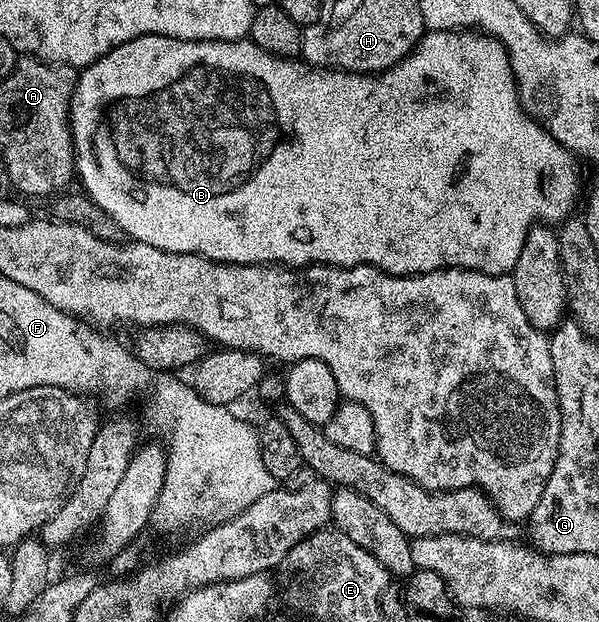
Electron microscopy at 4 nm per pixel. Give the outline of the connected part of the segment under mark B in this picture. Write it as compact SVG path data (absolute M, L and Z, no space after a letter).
M464 29L464 30L462 30L462 31L427 31L427 32L426 32L426 33L424 33L424 34L423 34L423 35L422 35L422 37L420 37L420 38L419 38L419 44L418 44L418 45L416 45L416 47L415 47L415 48L413 48L413 49L412 49L412 51L410 51L410 53L408 53L408 54L407 54L407 55L406 55L406 57L405 57L405 58L403 58L403 59L402 59L402 61L400 61L400 63L398 63L398 64L397 64L397 65L393 65L393 66L392 66L392 67L390 67L390 68L389 68L389 69L385 69L385 70L384 70L384 71L376 71L376 72L374 72L374 73L372 73L372 74L370 74L370 75L358 75L358 73L357 73L357 72L355 72L355 71L331 71L331 70L330 70L330 69L329 69L329 68L327 68L327 67L313 67L313 66L311 66L311 64L309 64L309 63L304 63L304 62L303 62L303 60L302 60L302 58L299 58L299 57L296 57L296 58L294 58L294 59L282 59L282 58L281 58L281 57L277 57L277 56L276 56L276 55L274 55L274 54L273 54L273 53L265 53L265 52L264 52L264 51L263 51L263 50L261 50L261 48L259 48L259 47L258 47L258 46L257 46L257 45L256 45L256 44L255 44L255 43L253 43L253 42L251 42L251 40L250 40L250 38L246 38L246 39L174 39L174 38L173 38L173 37L165 37L165 36L164 36L164 35L142 35L142 36L141 36L141 37L137 37L137 38L136 38L136 39L134 39L134 40L133 40L133 41L125 41L125 42L124 42L124 43L122 43L122 44L121 44L121 45L117 45L117 46L116 46L116 47L115 47L115 48L114 48L114 49L112 49L112 50L111 50L111 51L110 51L110 52L109 52L109 53L105 53L105 54L104 54L104 55L103 55L103 56L101 56L101 58L99 58L99 59L98 59L98 60L97 60L97 61L93 61L93 62L92 62L92 63L90 63L90 64L89 64L89 66L88 66L88 67L85 67L85 68L82 68L82 70L80 70L80 71L79 71L79 72L78 72L78 75L77 75L77 78L76 78L76 80L75 80L75 85L74 85L74 87L72 87L72 88L71 88L71 114L70 114L70 116L69 116L69 122L70 122L70 125L71 125L71 144L72 144L72 145L73 145L73 149L74 149L74 150L75 150L75 175L76 175L76 176L77 176L77 179L80 179L80 181L81 181L81 182L83 182L83 184L81 184L81 187L82 187L82 190L83 190L83 191L84 191L84 192L85 192L85 194L86 194L86 195L88 195L88 197L90 197L90 198L91 198L91 199L92 199L92 200L93 200L93 201L94 201L94 203L96 203L96 204L97 204L97 205L101 205L101 209L105 209L105 213L109 213L109 214L110 214L110 215L111 215L111 216L112 216L112 217L113 217L113 221L117 221L117 225L121 225L121 229L122 229L122 230L123 230L123 234L124 234L124 236L127 236L127 237L130 237L130 238L131 238L131 239L132 239L132 240L134 240L134 242L137 242L137 243L148 243L148 244L149 244L149 245L153 245L153 246L154 246L154 247L156 247L156 248L157 248L157 249L165 249L165 250L166 250L166 251L168 251L168 252L169 252L169 253L185 253L185 254L186 254L186 255L203 255L203 256L204 256L204 257L206 257L206 259L211 259L211 260L213 260L213 262L215 262L215 263L240 263L240 264L241 264L241 265L253 265L253 264L254 264L254 263L258 263L258 264L260 264L260 265L282 265L282 266L284 266L284 267L289 267L289 268L292 268L292 269L302 269L302 268L305 268L305 267L309 267L309 266L312 266L312 265L326 265L326 266L328 266L328 267L362 267L362 266L364 266L364 265L366 265L366 266L368 266L368 267L378 267L378 268L379 268L379 270L380 270L380 271L386 271L386 272L387 272L387 274L389 274L389 275L424 275L424 273L426 273L426 271L442 271L442 270L443 270L443 268L444 268L444 267L462 267L462 268L463 268L463 270L464 270L464 271L480 271L480 272L481 272L481 273L485 273L485 274L486 274L486 275L506 275L506 274L508 274L508 273L511 273L511 272L514 272L514 269L515 269L515 266L516 266L516 265L517 265L517 257L521 257L521 245L525 245L525 237L526 237L526 236L527 236L527 234L528 234L528 233L529 233L529 229L530 229L530 228L531 228L531 227L533 227L533 226L536 226L536 225L539 225L539 224L543 224L543 225L559 225L559 224L562 224L562 222L563 222L563 220L564 220L564 219L566 219L566 218L568 218L568 216L570 216L570 215L571 215L571 214L572 214L572 212L574 212L574 211L571 211L571 210L573 210L573 209L574 209L574 207L575 207L575 202L577 202L577 201L578 201L578 199L579 199L579 202L580 202L580 199L581 199L581 187L580 187L580 191L579 191L579 167L578 167L578 165L577 165L577 164L575 164L575 159L576 159L576 156L575 156L575 155L574 155L574 154L572 154L572 152L570 152L570 151L568 151L568 150L567 150L567 148L565 148L565 147L562 147L562 145L561 145L561 144L560 144L560 143L559 143L559 142L558 142L558 141L557 141L557 140L555 140L555 139L554 139L554 138L553 138L553 136L552 136L552 135L551 135L551 132L549 132L549 131L547 131L547 130L545 130L545 128L544 128L544 127L543 127L543 124L542 124L542 123L540 123L540 122L539 122L539 120L537 120L537 119L533 119L533 118L531 118L531 116L530 116L530 115L528 115L528 114L527 114L527 112L526 112L526 111L524 111L524 110L523 110L523 106L522 106L522 105L521 105L521 104L520 104L520 103L519 103L519 94L518 94L518 93L517 93L517 85L516 85L516 84L515 84L515 78L514 78L514 77L513 77L513 69L512 69L512 68L511 68L511 66L510 66L510 65L509 65L509 57L508 57L508 56L507 56L507 50L506 50L506 49L505 49L505 48L503 48L503 43L502 43L502 41L500 41L500 40L499 40L499 39L495 39L495 38L493 38L493 36L491 36L491 35L484 35L484 34L483 34L483 32L482 32L482 31L480 31L480 30L478 30L478 29Z

